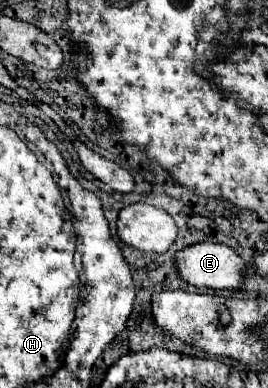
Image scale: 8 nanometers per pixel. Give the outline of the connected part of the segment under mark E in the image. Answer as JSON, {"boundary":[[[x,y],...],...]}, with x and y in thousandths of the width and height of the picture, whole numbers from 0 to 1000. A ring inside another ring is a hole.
{"boundary":[[[754,621],[716,637],[694,637],[657,657],[657,688],[701,729],[731,740],[784,740],[784,745],[896,745],[910,740],[910,668],[851,631],[806,621]]]}

